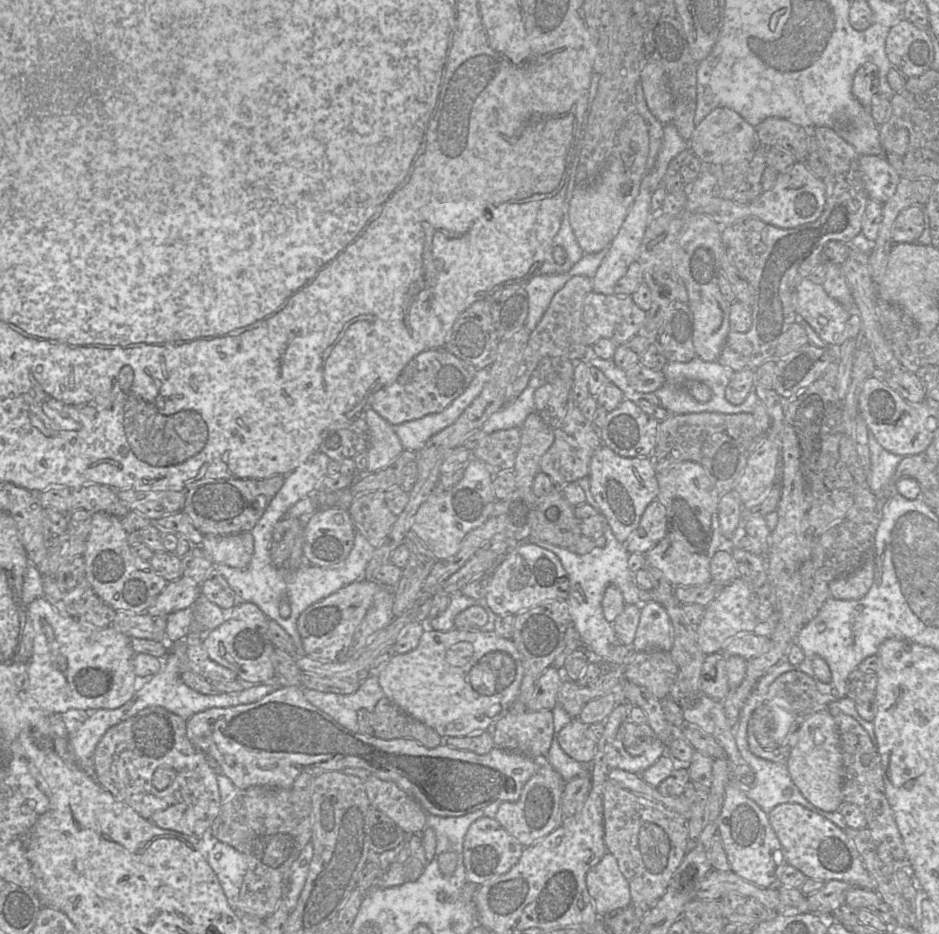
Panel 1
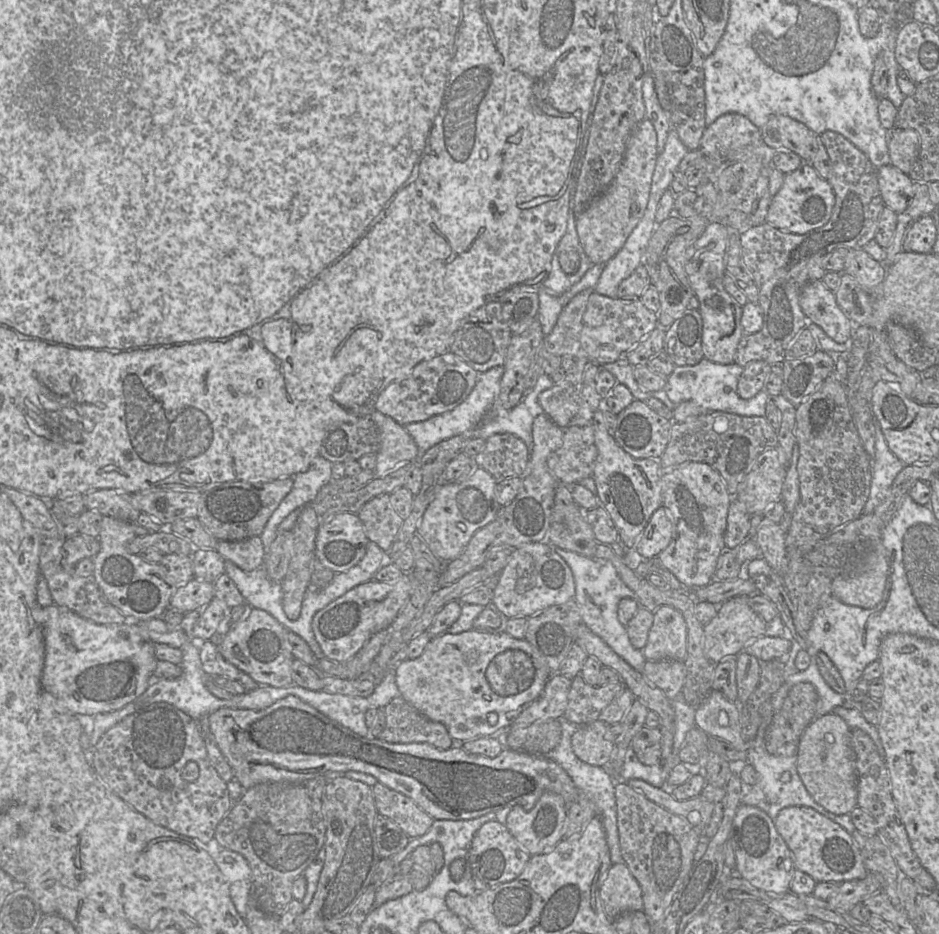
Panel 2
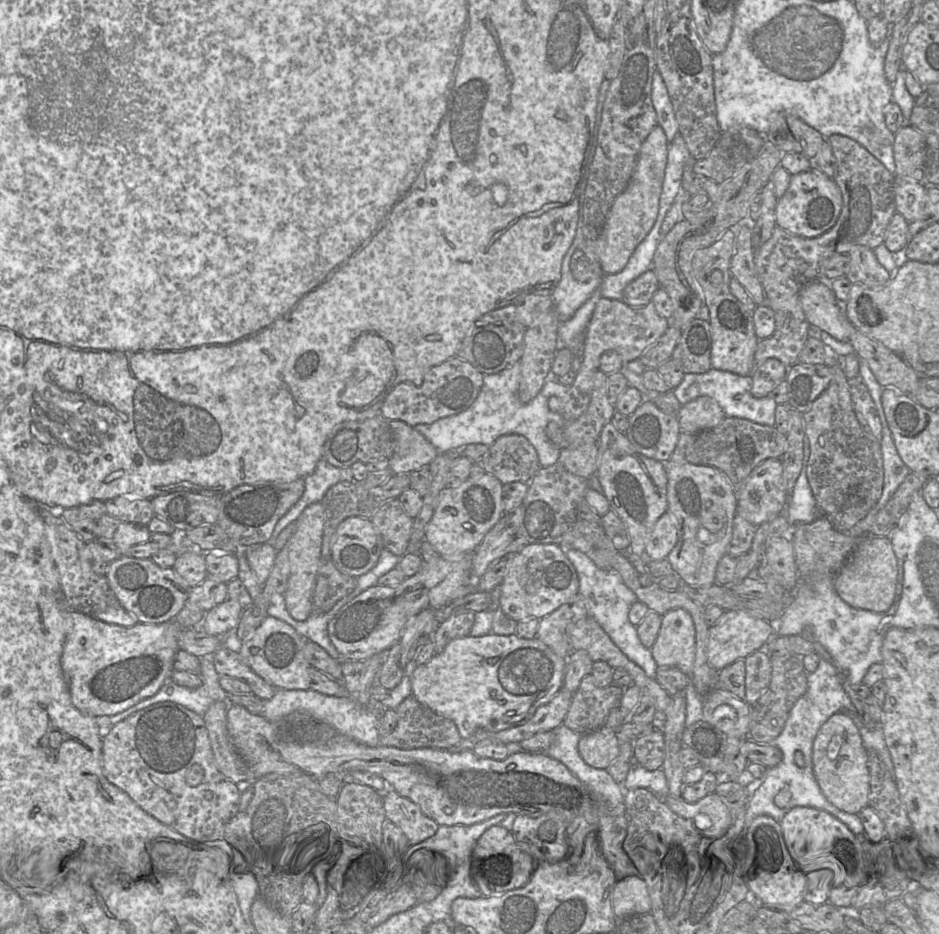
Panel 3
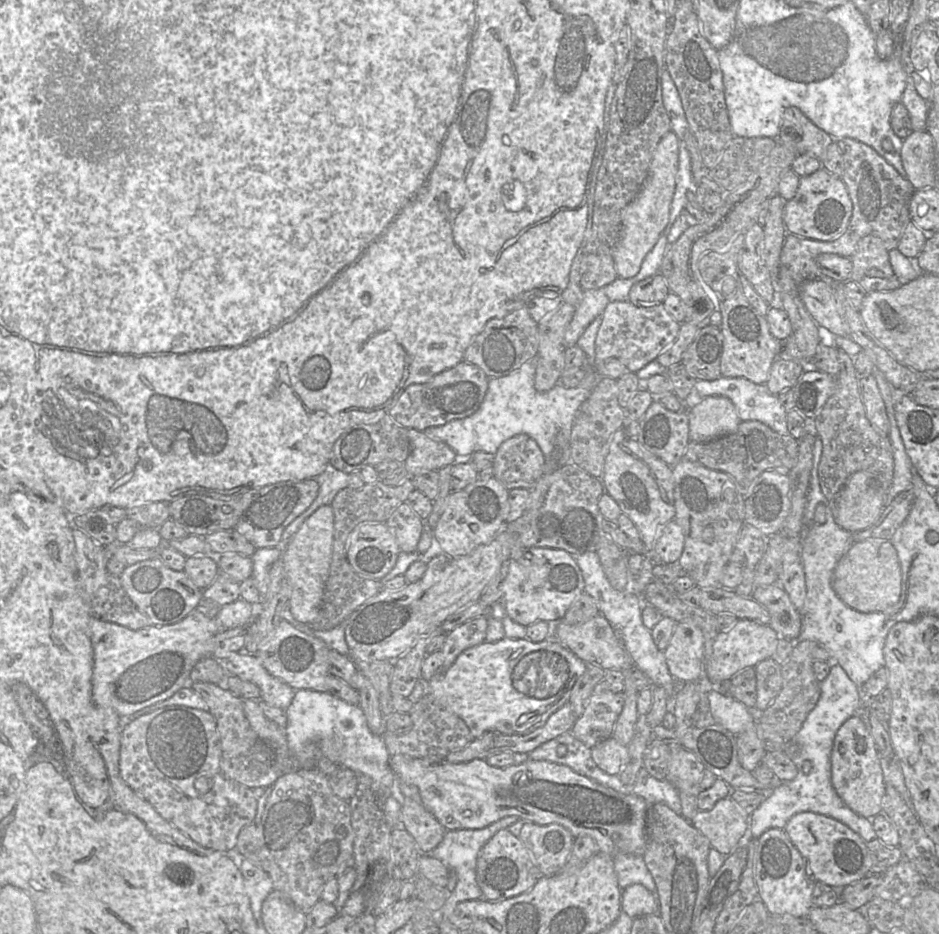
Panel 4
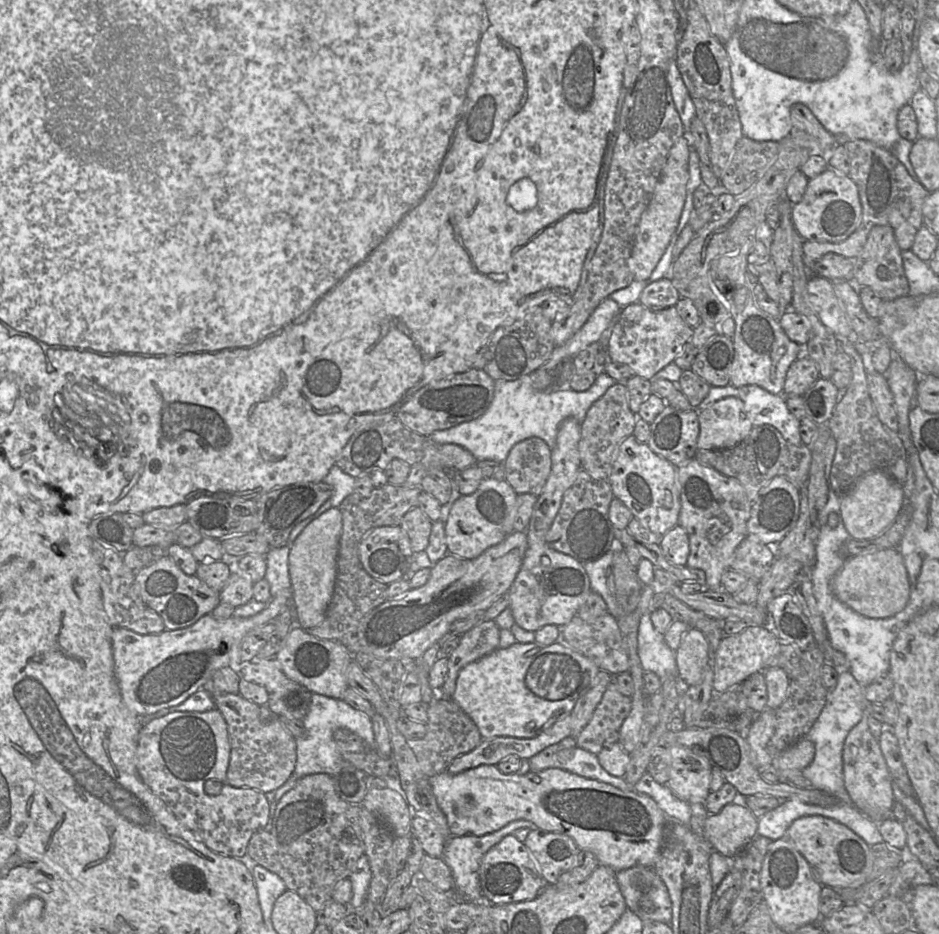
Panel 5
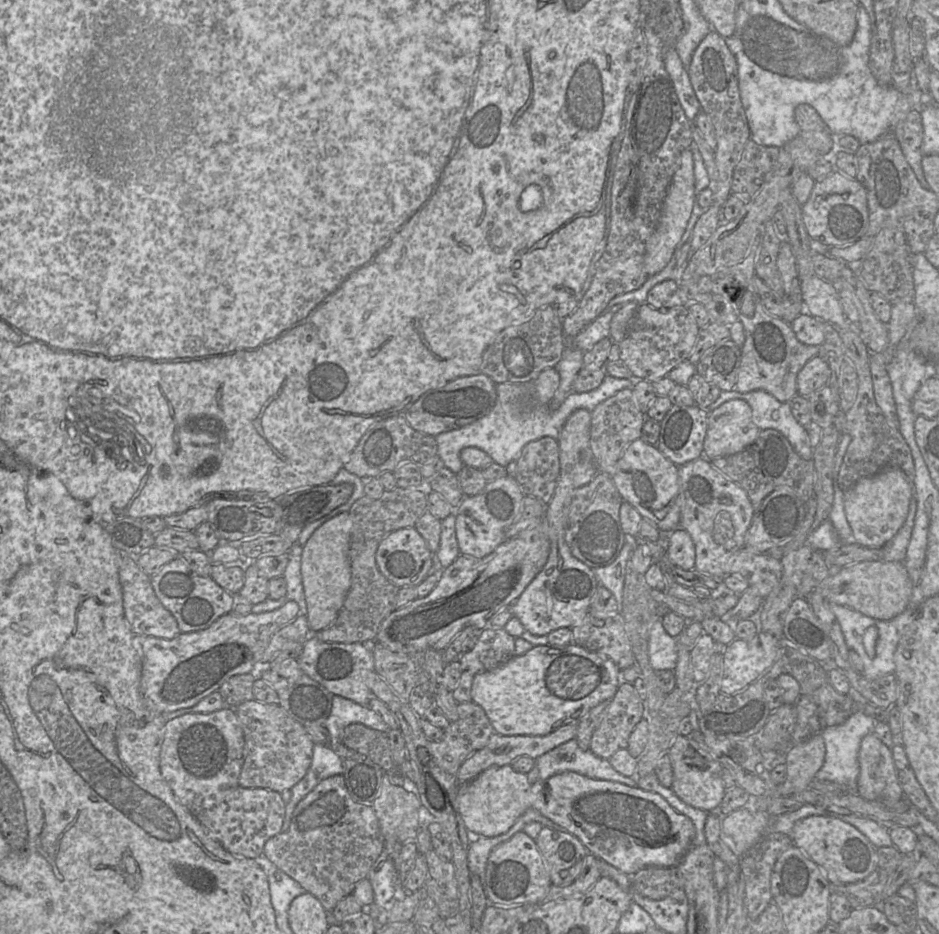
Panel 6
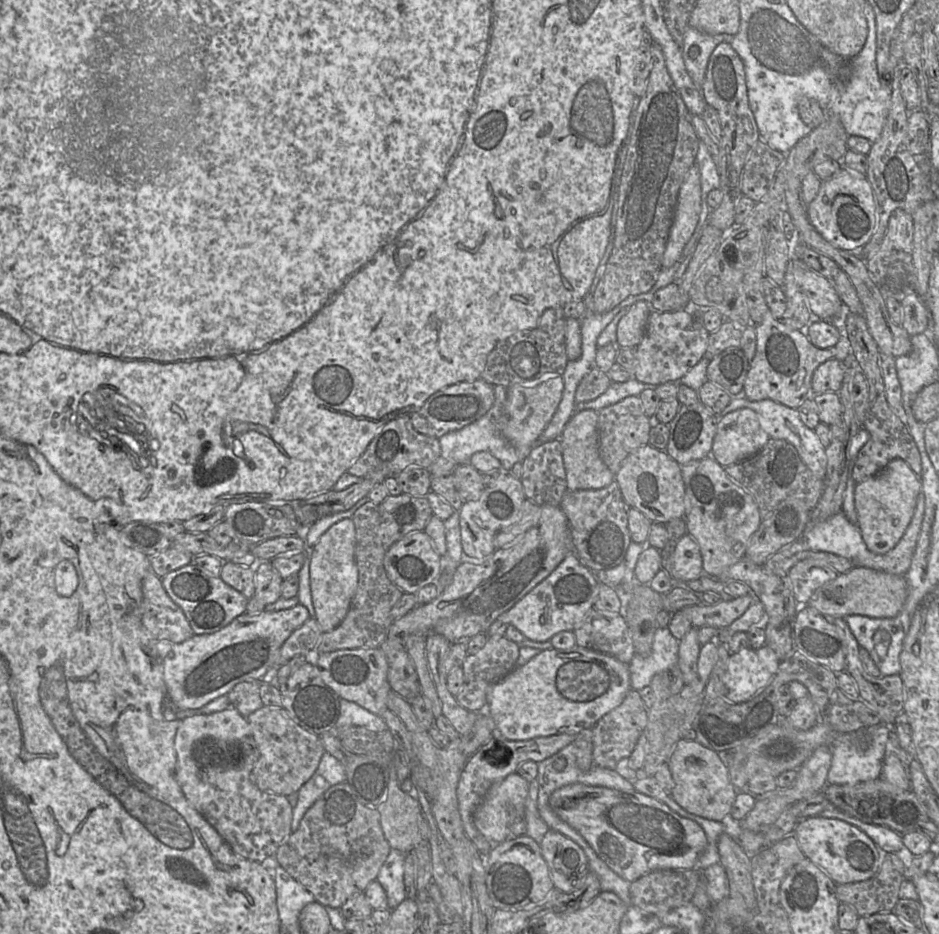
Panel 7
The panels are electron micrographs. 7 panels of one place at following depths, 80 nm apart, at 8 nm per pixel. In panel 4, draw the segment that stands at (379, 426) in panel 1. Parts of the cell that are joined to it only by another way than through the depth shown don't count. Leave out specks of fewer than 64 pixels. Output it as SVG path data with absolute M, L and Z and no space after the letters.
M408 429L410 454L403 463L405 472L415 476L426 470L440 470L453 465L457 454L445 443L429 438L417 429Z

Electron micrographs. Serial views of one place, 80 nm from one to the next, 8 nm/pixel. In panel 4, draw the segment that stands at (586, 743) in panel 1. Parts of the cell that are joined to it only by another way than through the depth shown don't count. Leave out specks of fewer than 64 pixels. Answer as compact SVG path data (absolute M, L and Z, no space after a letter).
M613 736L595 745L591 756L601 770L611 775L618 775L629 760L627 747Z

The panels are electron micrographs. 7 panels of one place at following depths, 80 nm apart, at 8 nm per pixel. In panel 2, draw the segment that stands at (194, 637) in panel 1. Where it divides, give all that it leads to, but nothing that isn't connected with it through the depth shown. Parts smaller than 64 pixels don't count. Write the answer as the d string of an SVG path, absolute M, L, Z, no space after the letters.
M212 641L199 642L199 654L204 672L210 678L224 677L242 684L247 691L256 689L259 684L248 674L228 662Z

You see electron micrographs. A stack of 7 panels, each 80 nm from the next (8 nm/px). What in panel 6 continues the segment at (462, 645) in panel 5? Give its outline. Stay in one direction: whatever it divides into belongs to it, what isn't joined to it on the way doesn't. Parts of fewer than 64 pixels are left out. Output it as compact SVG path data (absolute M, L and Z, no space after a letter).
M486 627L480 630L473 649L464 653L458 660L461 666L461 677L457 688L452 691L454 699L458 703L472 702L471 688L474 677L500 667L513 656L515 656L515 638L508 634L505 629Z

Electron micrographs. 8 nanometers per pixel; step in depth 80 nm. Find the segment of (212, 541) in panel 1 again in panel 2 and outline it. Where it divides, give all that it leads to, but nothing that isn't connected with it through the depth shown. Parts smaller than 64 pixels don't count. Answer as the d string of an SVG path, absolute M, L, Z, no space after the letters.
M259 536L241 541L219 540L215 551L225 561L231 561L245 571L251 571L265 563L265 550Z

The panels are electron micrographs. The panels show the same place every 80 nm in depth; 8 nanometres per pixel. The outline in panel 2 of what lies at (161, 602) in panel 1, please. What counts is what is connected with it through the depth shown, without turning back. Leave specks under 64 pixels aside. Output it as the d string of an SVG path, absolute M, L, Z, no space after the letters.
M193 579L179 585L173 594L169 609L182 613L189 611L201 611L214 598L214 585L212 582Z

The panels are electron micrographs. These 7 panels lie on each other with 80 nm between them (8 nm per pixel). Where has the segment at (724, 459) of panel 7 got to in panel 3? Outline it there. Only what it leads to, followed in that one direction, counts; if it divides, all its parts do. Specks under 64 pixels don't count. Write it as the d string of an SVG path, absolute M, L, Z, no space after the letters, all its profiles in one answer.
M707 396L682 405L676 416L681 431L685 433L714 428L726 417L718 402Z

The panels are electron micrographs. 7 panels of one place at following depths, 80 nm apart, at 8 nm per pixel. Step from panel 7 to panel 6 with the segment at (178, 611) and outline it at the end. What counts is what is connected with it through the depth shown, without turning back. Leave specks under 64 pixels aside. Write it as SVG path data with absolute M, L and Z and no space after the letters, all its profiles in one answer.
M120 553L119 579L123 591L124 616L137 635L154 636L164 639L173 639L182 633L176 619L162 605L151 585L151 578L137 565L133 556Z

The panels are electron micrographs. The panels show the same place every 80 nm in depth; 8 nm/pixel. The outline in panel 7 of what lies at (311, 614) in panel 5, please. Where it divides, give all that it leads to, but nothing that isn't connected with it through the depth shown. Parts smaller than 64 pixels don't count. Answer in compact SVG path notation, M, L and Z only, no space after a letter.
M352 518L343 519L332 525L317 541L306 550L309 557L310 587L315 619L323 632L335 629L345 618L358 585L358 568L355 562L356 530Z

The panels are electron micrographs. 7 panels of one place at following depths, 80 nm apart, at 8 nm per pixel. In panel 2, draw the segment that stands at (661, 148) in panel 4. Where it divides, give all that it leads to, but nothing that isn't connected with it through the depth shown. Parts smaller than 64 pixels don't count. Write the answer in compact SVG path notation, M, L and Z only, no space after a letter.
M644 119L630 136L623 162L613 182L577 215L577 235L585 254L593 264L605 264L613 258L642 218L649 201L658 155L654 126Z

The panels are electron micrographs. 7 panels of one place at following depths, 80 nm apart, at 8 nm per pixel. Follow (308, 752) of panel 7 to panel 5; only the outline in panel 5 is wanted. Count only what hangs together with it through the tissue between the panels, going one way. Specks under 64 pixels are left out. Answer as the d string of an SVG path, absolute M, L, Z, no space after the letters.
M212 693L216 709L223 715L230 740L227 783L270 793L280 788L294 773L297 761L296 738L267 706L260 706L239 693Z

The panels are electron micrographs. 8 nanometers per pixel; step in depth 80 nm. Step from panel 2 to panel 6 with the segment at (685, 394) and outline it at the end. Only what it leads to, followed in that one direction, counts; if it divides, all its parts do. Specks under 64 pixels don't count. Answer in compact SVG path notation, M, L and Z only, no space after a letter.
M733 390L722 391L718 399L705 410L711 412L733 399L744 400L749 404L752 409L752 420L757 427L761 430L774 429L779 431L801 458L813 460L814 447L810 443L805 427L794 418L789 403L780 402L762 390L748 393Z

